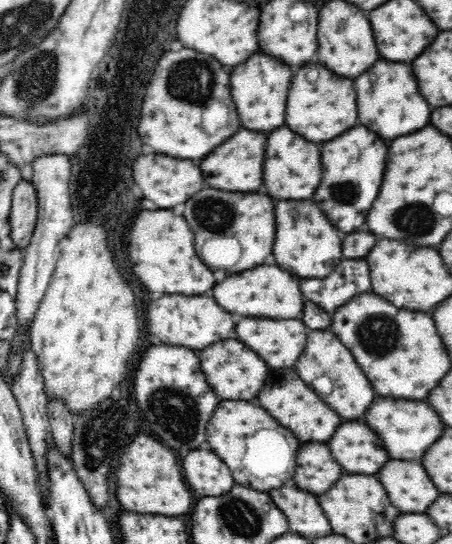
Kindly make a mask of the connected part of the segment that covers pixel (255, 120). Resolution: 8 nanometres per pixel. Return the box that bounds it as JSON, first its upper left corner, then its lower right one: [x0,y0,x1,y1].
[229,55,292,131]

